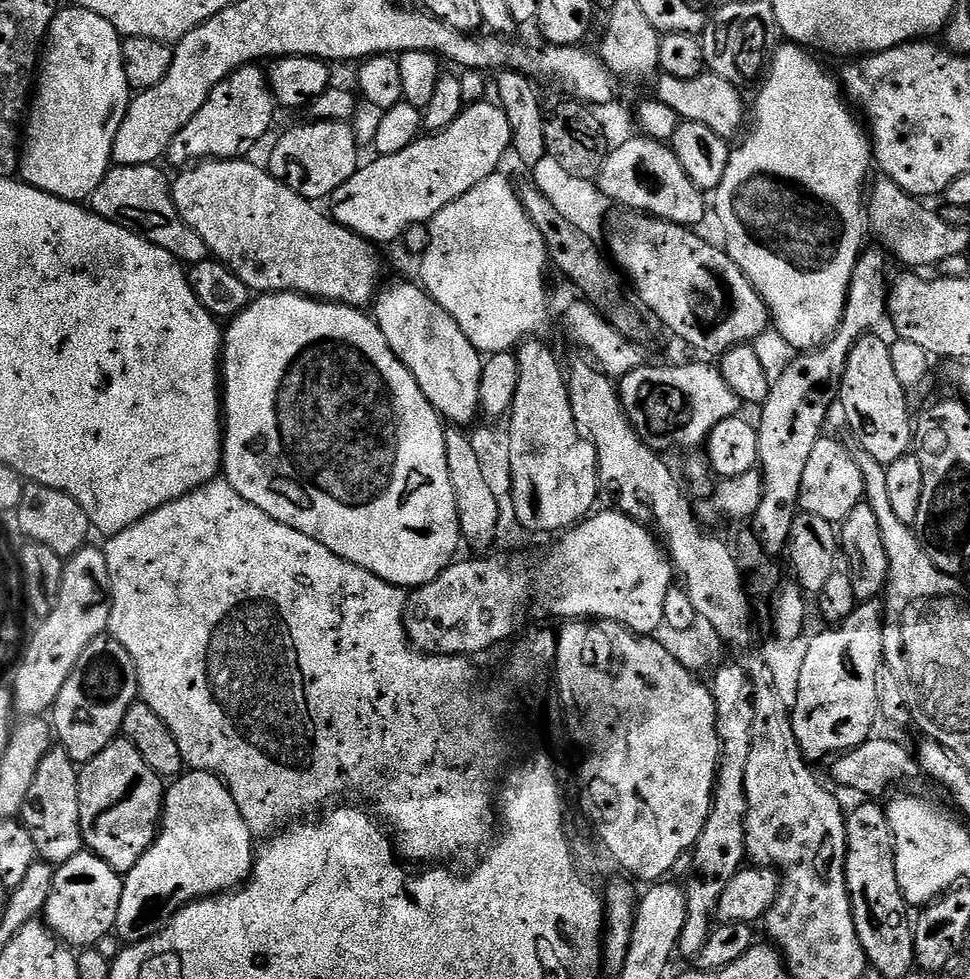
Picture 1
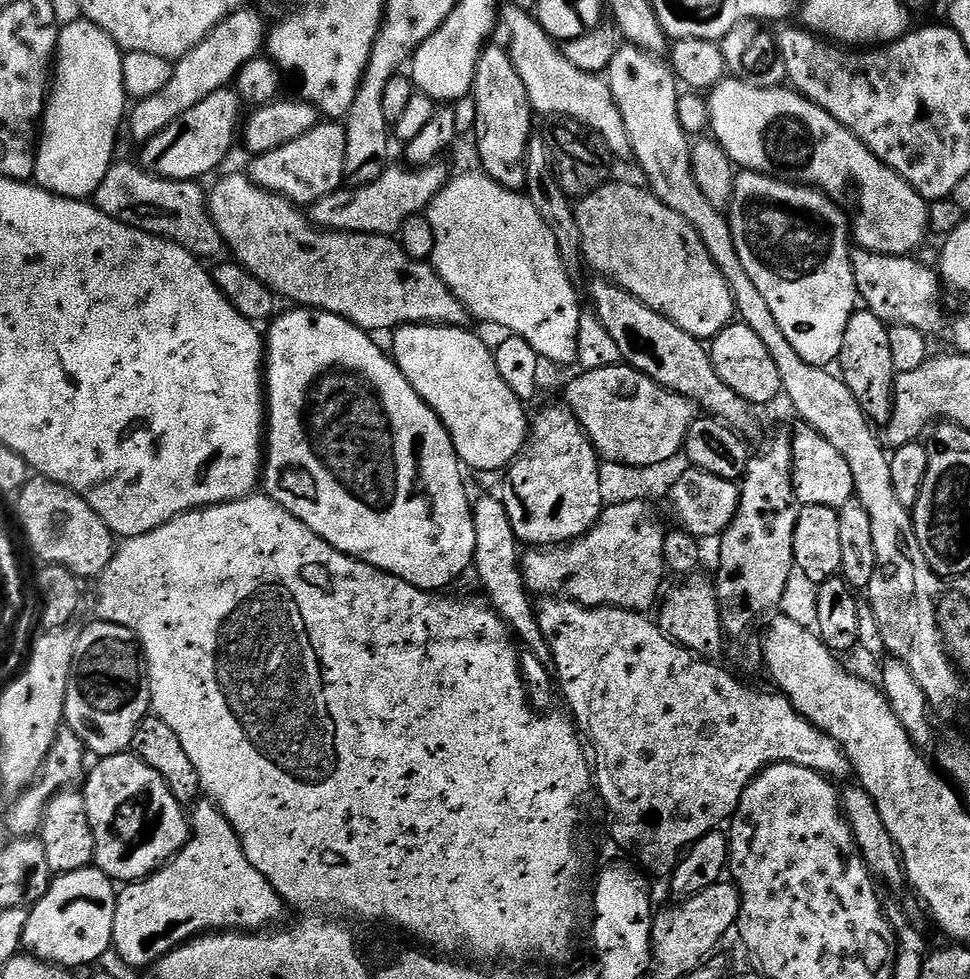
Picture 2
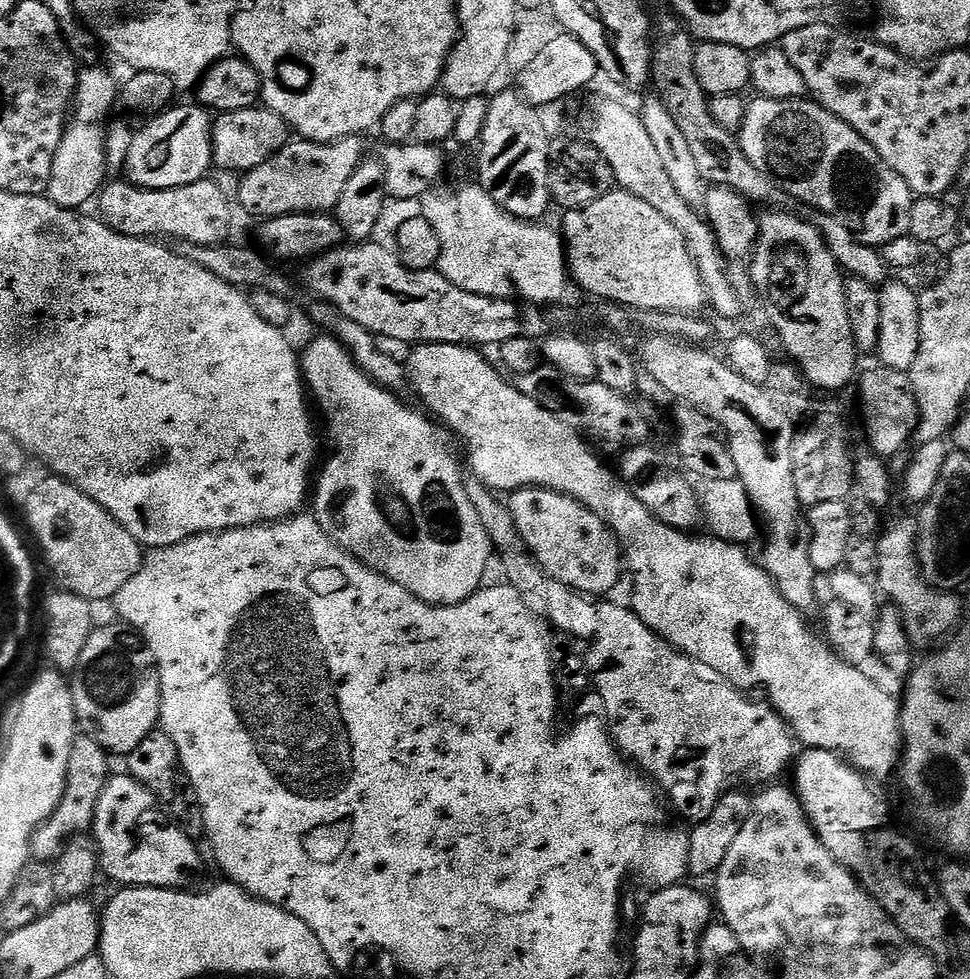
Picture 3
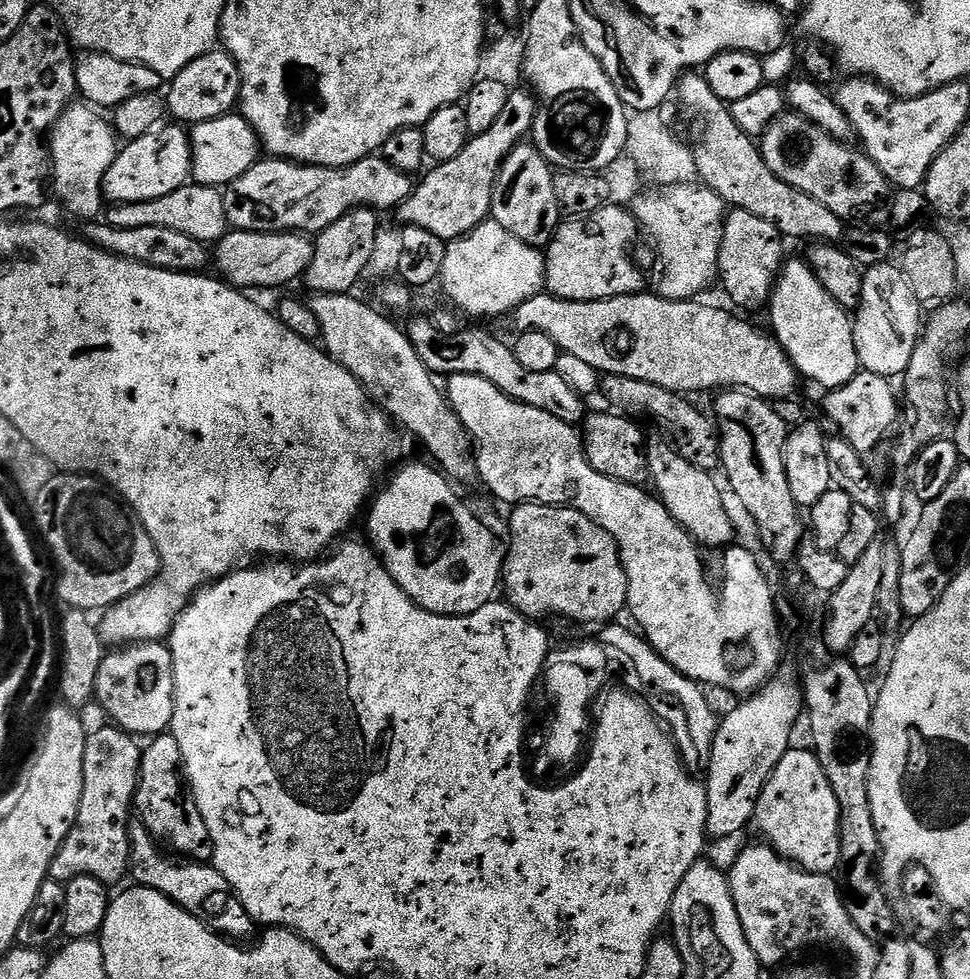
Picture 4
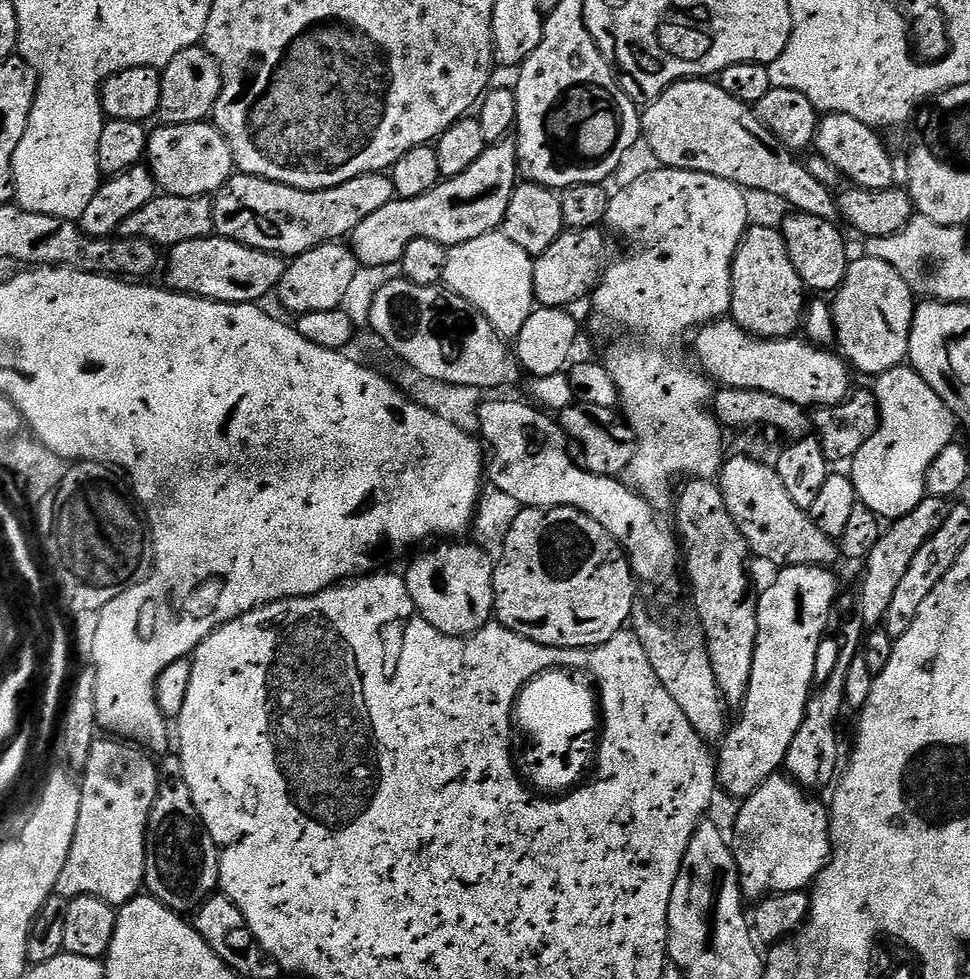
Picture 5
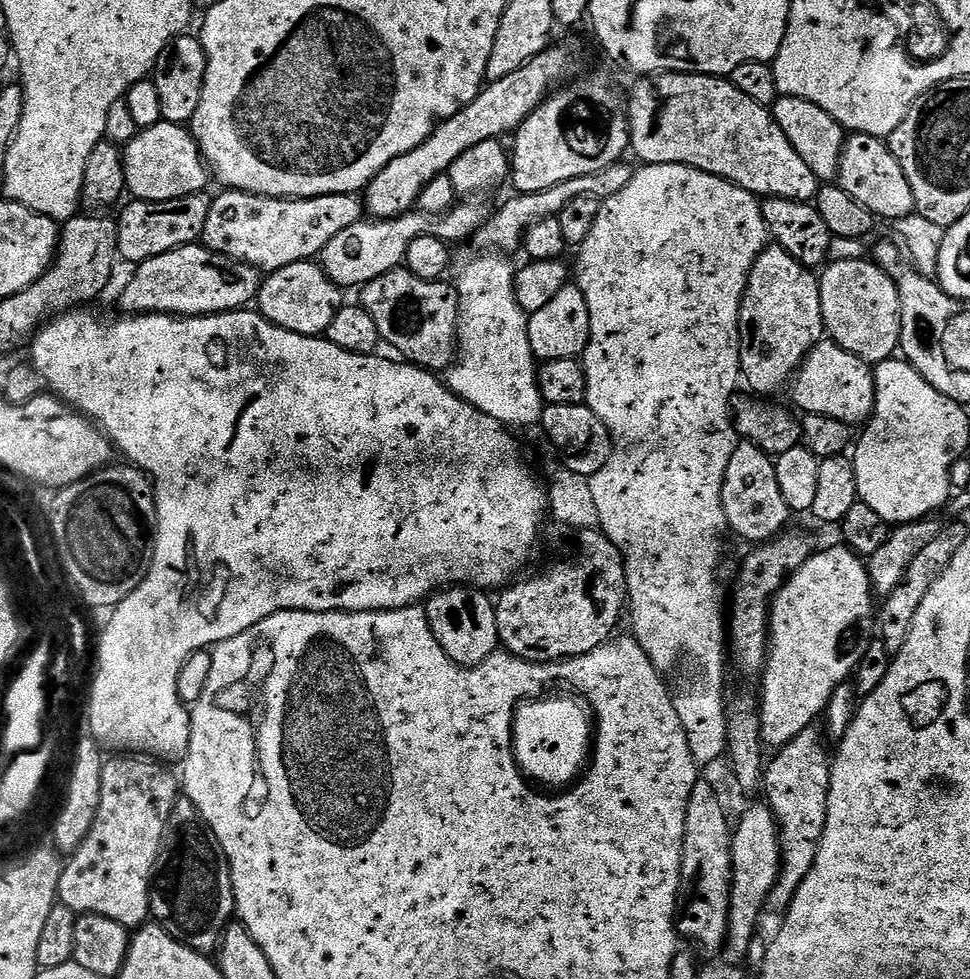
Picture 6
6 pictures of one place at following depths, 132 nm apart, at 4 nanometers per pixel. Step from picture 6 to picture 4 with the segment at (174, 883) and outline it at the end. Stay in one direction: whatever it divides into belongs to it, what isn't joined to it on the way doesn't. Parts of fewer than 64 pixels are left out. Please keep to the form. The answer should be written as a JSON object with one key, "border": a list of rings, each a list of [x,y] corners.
{"border":[[[161,734],[147,741],[140,753],[140,781],[136,787],[135,815],[152,839],[165,849],[171,850],[177,857],[187,858],[192,862],[208,862],[212,860],[212,839],[210,830],[206,830],[206,822],[202,822],[202,814],[192,797],[192,788],[188,785],[188,776],[184,772],[184,759],[178,742],[171,734]]]}

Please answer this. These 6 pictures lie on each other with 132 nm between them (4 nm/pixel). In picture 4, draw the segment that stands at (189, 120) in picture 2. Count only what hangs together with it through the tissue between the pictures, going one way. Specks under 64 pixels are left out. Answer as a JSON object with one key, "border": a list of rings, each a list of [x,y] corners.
{"border":[[[180,126],[164,127],[157,127],[137,140],[127,141],[117,151],[100,187],[109,205],[154,202],[154,198],[166,198],[166,194],[174,194],[174,190],[189,183],[192,175],[189,133]]]}

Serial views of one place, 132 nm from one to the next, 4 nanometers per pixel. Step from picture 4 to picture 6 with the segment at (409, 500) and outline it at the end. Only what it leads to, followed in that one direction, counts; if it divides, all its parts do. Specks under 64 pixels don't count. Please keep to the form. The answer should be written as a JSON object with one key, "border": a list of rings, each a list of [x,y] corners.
{"border":[[[453,586],[435,593],[426,604],[428,625],[438,646],[442,646],[442,650],[446,650],[449,658],[454,663],[461,664],[463,668],[473,668],[486,662],[486,658],[490,658],[501,647],[498,622],[496,621],[496,605],[491,599],[488,601],[484,596],[487,595],[483,591],[474,588]]]}

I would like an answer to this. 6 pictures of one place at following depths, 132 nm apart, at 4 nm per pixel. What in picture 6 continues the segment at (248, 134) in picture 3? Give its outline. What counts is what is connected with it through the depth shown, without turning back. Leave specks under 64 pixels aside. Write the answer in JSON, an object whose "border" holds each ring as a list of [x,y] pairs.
{"border":[[[161,122],[149,128],[141,128],[124,148],[124,169],[127,191],[137,200],[166,202],[186,198],[209,186],[210,169],[200,150],[200,143],[182,124]]]}

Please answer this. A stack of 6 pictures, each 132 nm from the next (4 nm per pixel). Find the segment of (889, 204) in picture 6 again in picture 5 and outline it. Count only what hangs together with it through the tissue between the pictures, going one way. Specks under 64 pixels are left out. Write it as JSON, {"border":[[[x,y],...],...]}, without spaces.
{"border":[[[829,112],[820,116],[814,148],[843,179],[844,176],[848,179],[849,185],[866,190],[886,190],[897,183],[896,164],[880,136],[883,135],[877,129],[858,118],[850,118],[850,114]]]}

